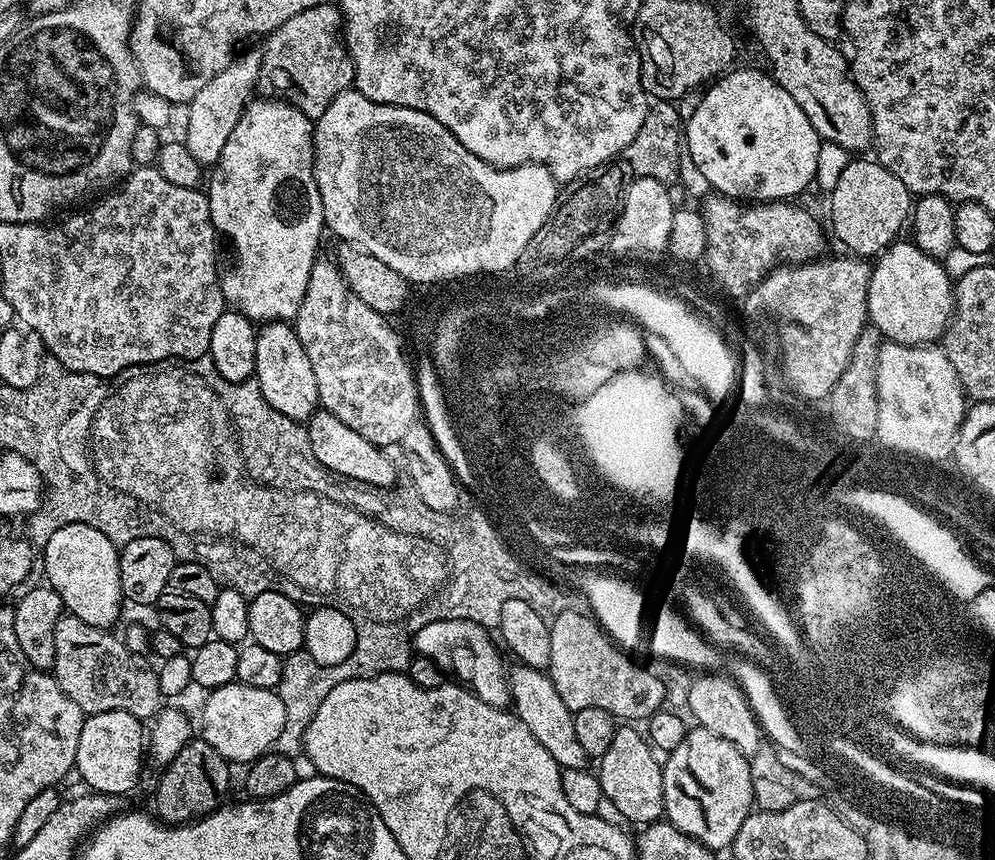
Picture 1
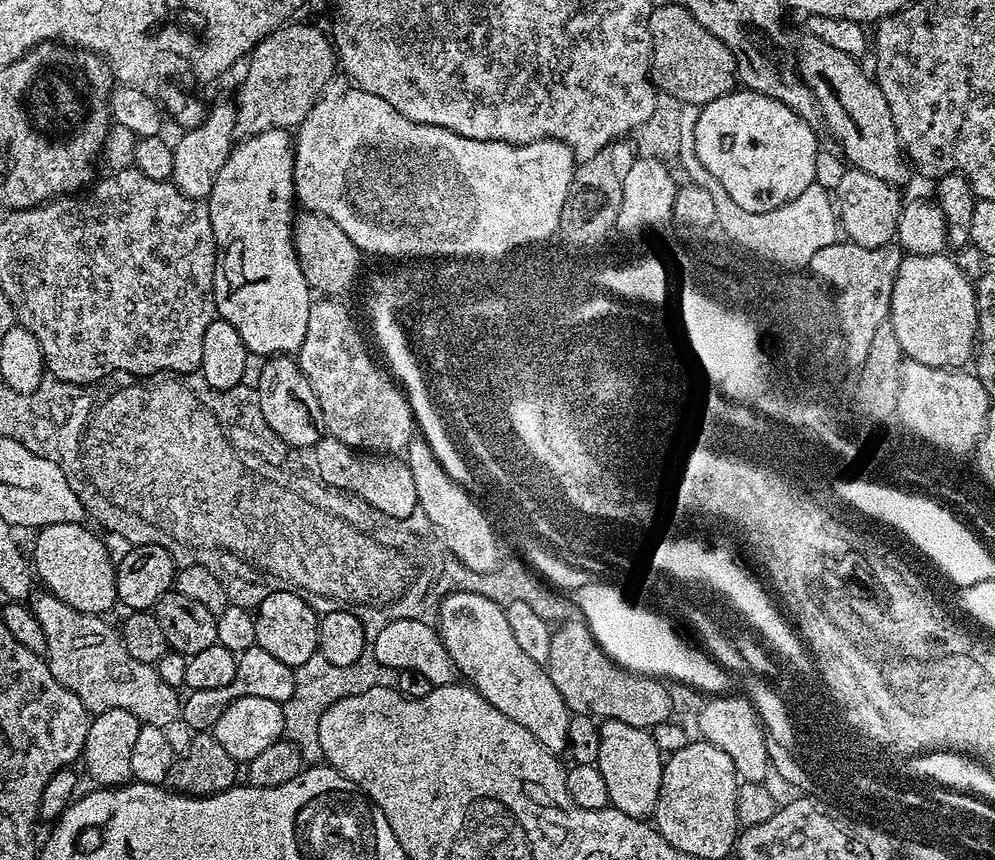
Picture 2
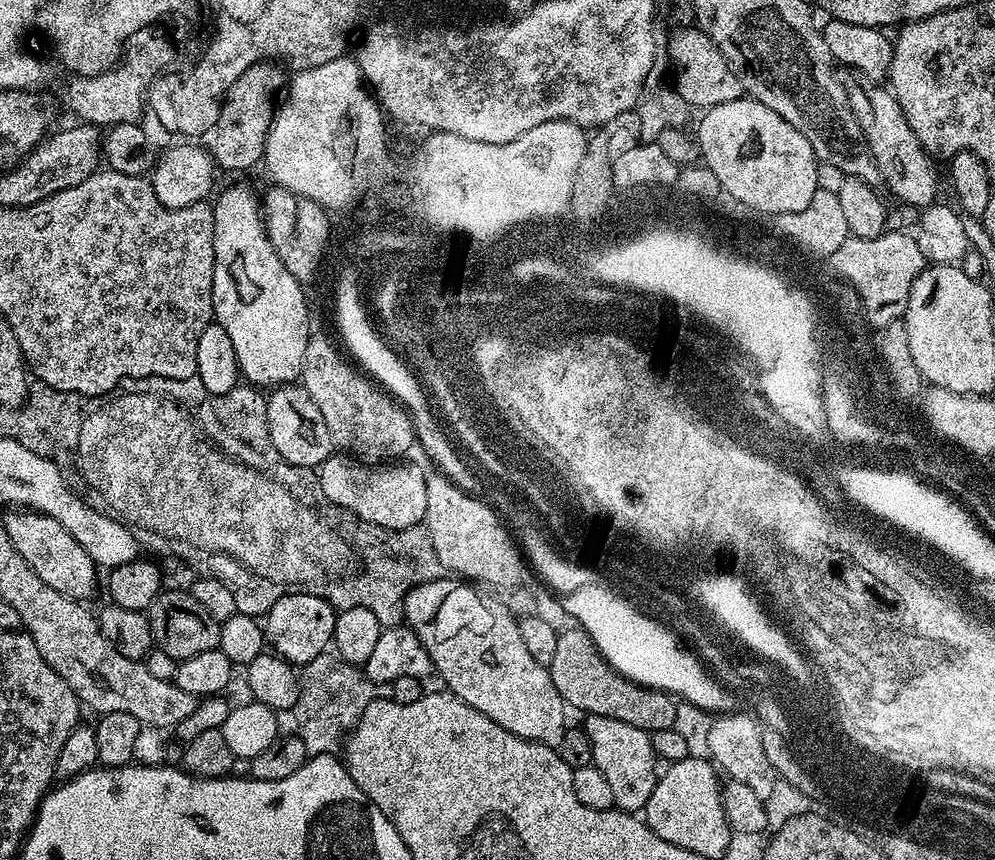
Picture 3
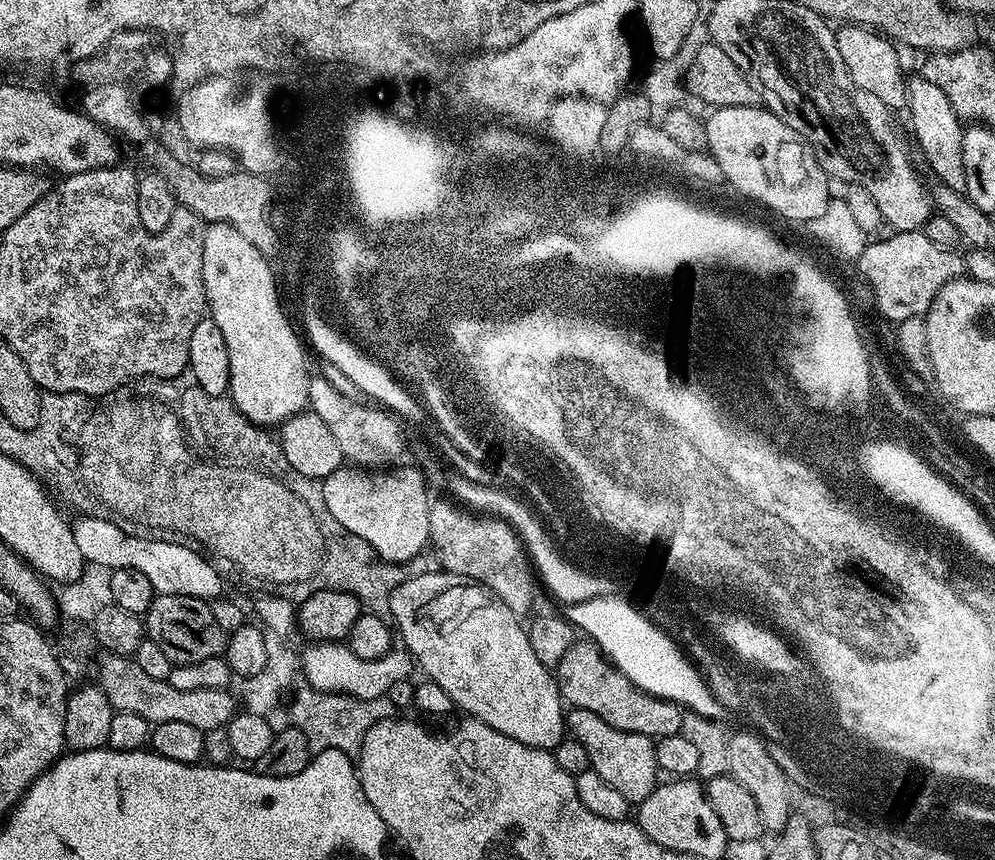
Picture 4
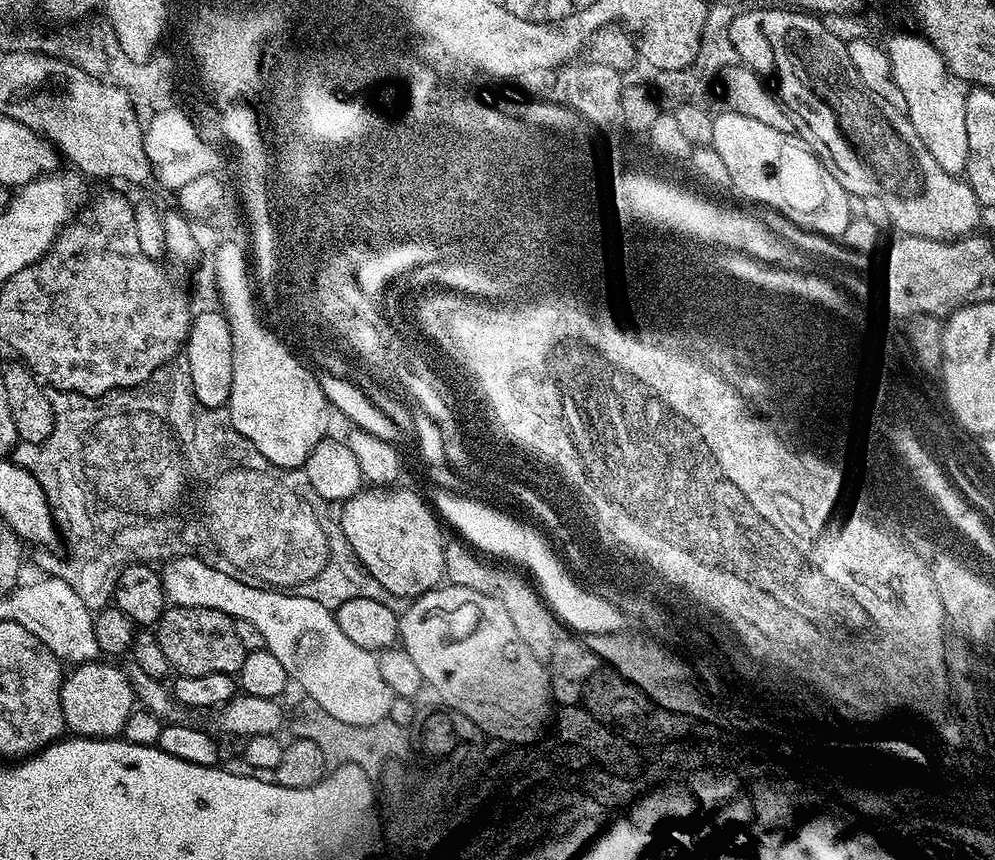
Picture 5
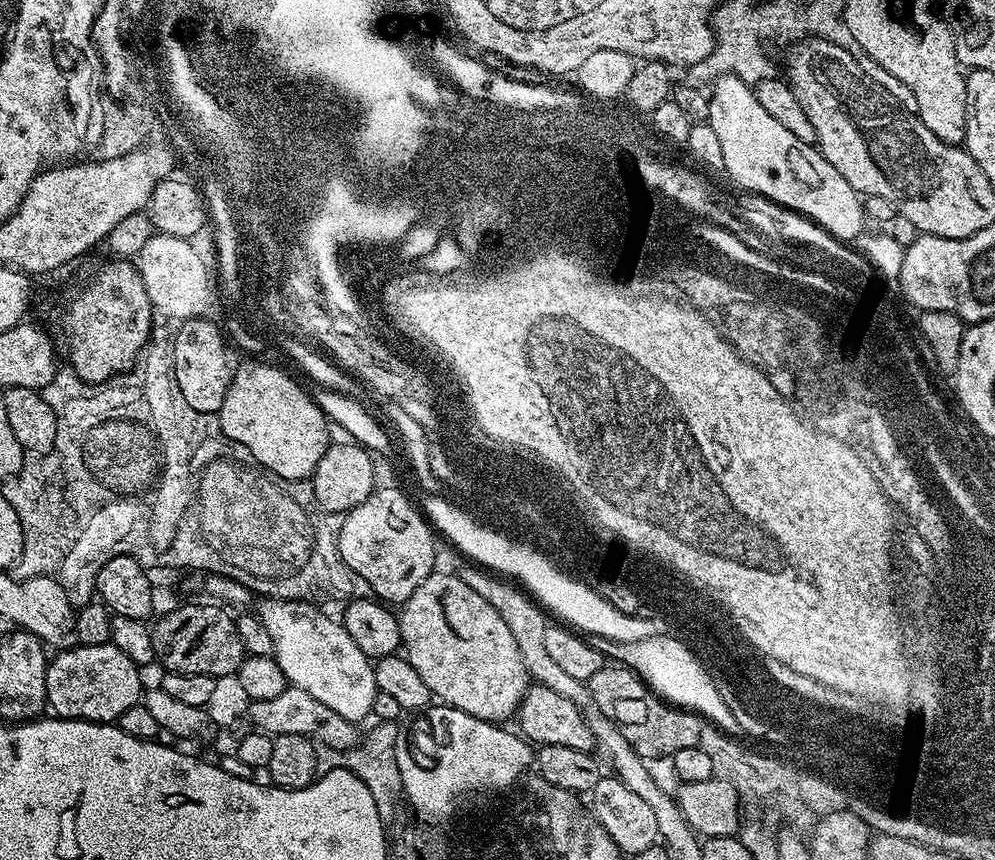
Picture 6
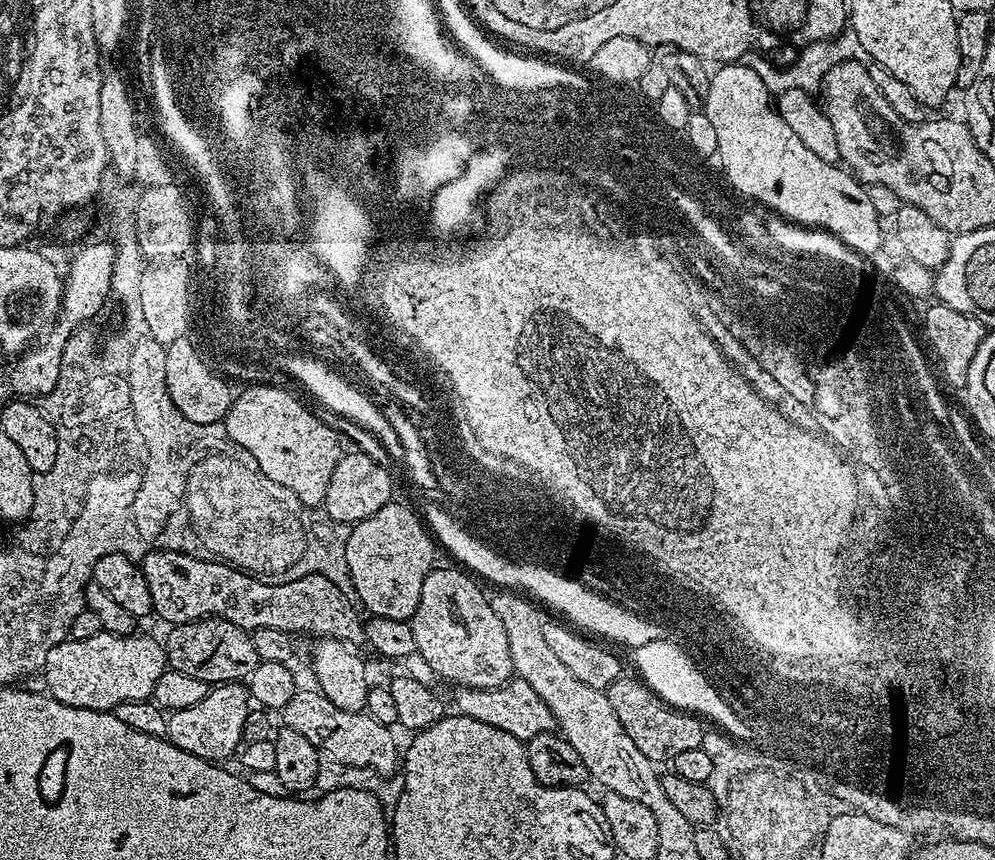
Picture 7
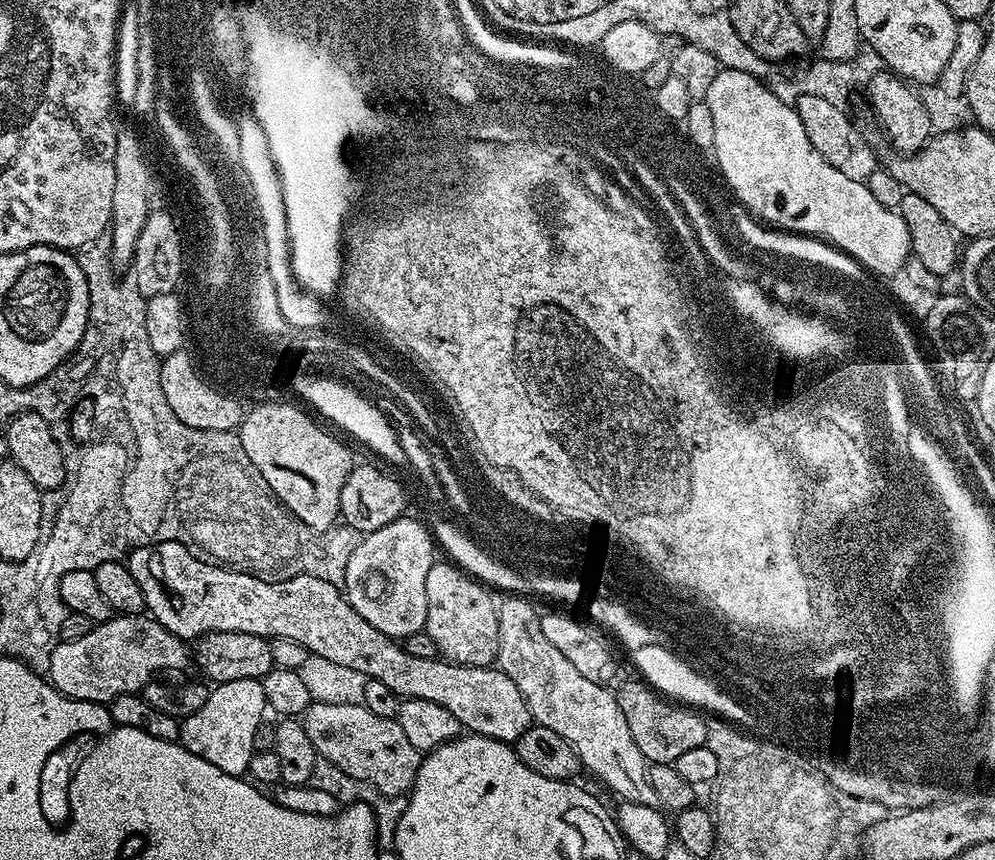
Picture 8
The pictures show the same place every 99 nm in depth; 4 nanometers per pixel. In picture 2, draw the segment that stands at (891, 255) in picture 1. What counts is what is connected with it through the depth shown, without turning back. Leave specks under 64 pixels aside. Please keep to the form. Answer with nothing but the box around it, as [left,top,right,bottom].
[888,254,976,368]

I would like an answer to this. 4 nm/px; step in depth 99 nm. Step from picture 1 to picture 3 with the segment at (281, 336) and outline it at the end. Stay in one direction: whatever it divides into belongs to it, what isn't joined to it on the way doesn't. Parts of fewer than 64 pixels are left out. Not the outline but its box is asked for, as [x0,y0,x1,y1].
[266,383,334,469]

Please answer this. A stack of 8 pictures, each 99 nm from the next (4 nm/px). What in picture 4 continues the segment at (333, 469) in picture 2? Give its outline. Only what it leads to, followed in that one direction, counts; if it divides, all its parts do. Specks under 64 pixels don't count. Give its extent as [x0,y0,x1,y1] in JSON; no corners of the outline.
[320,466,430,566]

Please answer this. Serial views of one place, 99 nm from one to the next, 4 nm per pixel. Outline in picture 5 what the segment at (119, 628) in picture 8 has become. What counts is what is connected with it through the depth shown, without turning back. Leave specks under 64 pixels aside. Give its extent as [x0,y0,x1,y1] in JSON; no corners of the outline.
[60,659,134,738]

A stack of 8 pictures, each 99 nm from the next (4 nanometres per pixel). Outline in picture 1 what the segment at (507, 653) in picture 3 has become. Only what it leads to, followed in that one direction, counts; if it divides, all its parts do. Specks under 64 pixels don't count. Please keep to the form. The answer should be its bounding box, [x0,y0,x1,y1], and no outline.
[510,666,590,769]

